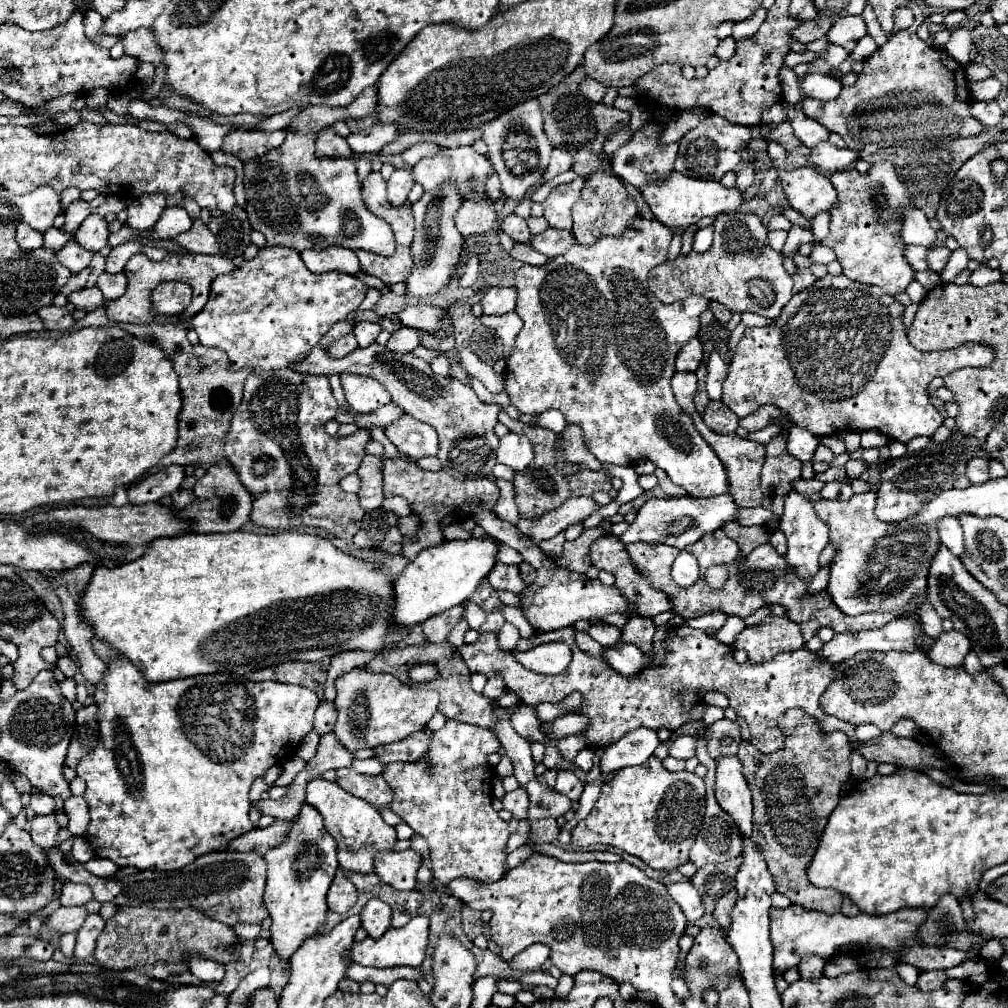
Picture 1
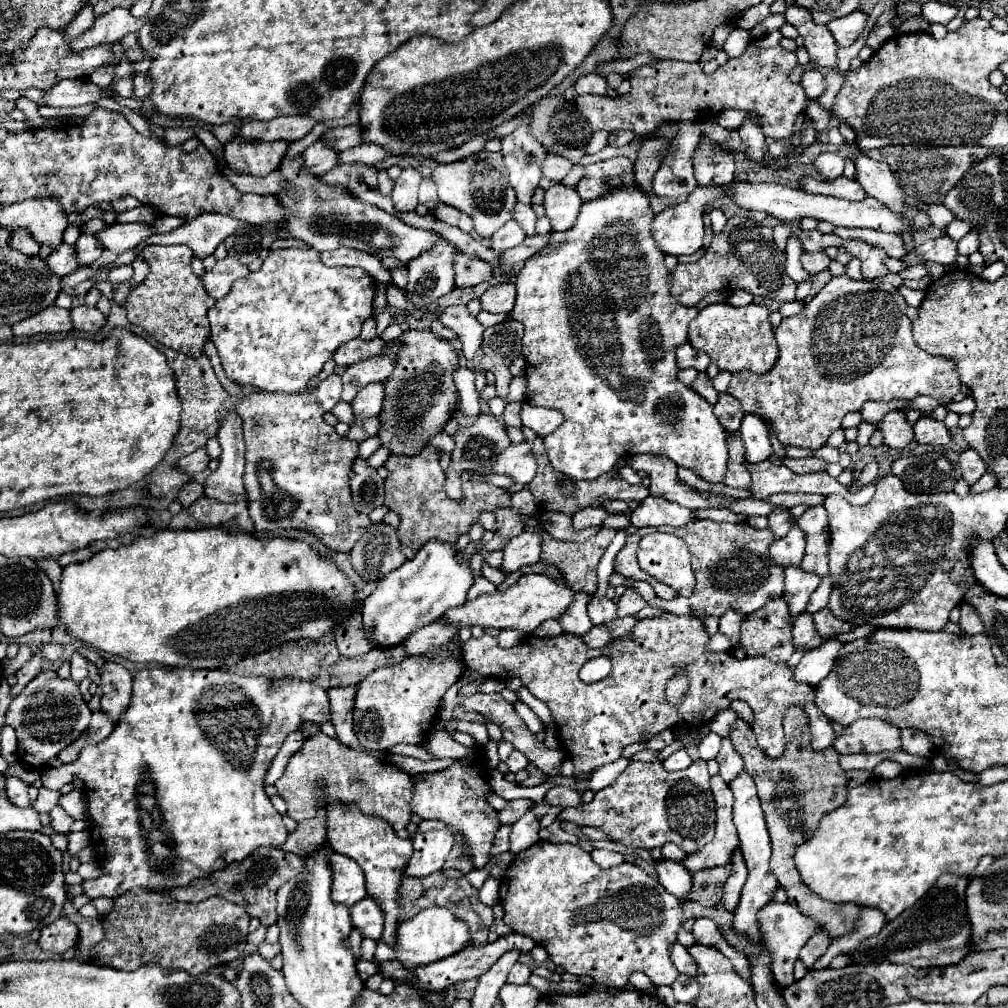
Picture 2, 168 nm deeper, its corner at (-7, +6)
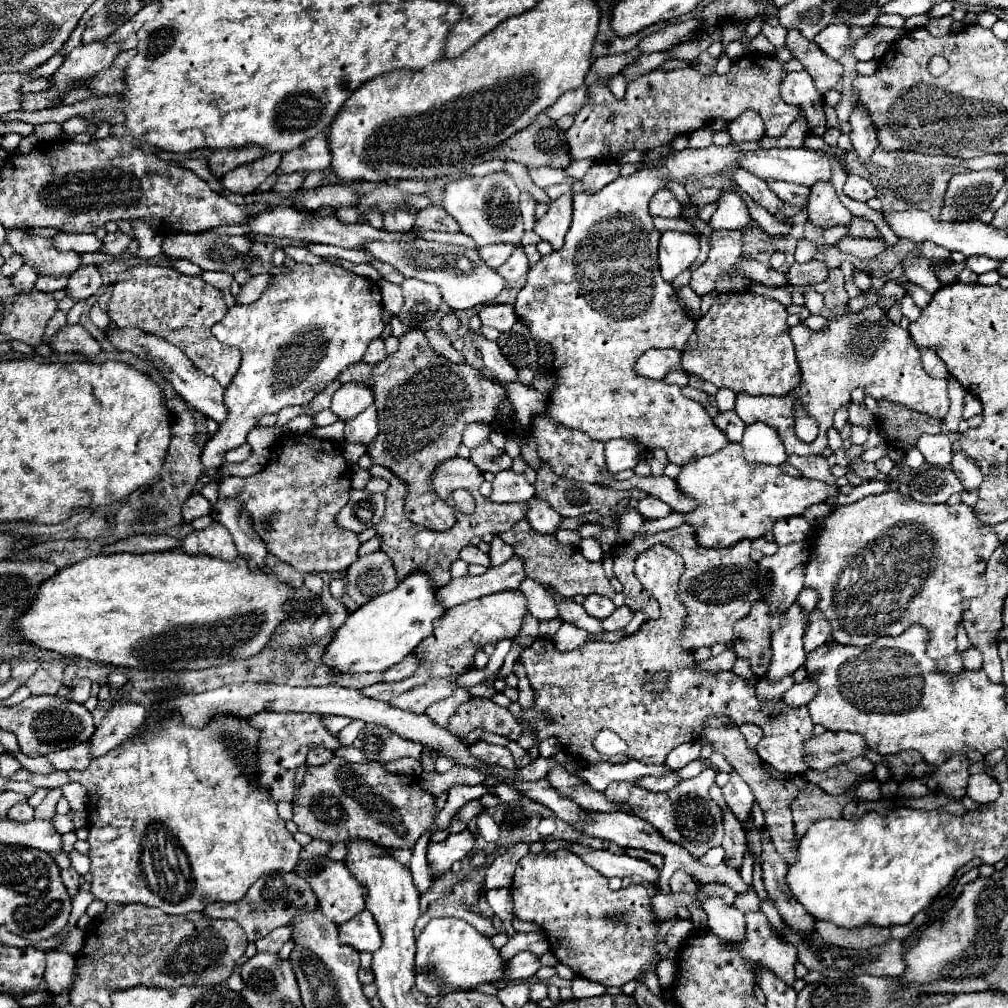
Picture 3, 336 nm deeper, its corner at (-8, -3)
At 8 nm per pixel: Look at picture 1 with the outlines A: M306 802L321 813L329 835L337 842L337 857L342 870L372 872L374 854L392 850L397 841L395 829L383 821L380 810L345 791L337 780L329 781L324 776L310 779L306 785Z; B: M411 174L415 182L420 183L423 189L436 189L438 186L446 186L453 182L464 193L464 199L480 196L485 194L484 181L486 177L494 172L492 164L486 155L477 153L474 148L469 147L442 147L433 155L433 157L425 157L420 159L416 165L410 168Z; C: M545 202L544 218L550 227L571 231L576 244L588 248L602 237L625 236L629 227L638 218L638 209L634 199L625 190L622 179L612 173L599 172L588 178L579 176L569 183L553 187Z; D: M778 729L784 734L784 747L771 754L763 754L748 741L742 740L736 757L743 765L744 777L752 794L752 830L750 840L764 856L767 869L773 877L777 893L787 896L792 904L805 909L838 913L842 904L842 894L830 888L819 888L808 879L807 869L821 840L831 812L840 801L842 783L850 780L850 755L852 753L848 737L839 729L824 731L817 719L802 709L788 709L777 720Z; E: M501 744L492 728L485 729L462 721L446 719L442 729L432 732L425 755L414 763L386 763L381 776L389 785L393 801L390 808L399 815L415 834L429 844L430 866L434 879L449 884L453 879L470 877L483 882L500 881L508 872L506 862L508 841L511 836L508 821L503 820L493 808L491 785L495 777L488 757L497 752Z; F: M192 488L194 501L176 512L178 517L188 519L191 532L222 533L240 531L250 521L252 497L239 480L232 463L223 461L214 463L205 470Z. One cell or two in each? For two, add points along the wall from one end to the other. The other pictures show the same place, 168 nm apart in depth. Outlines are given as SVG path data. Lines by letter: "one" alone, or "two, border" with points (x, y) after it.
A: one
B: one
C: two, border (587, 178), (578, 198), (570, 209), (571, 230)
D: one
E: one
F: one

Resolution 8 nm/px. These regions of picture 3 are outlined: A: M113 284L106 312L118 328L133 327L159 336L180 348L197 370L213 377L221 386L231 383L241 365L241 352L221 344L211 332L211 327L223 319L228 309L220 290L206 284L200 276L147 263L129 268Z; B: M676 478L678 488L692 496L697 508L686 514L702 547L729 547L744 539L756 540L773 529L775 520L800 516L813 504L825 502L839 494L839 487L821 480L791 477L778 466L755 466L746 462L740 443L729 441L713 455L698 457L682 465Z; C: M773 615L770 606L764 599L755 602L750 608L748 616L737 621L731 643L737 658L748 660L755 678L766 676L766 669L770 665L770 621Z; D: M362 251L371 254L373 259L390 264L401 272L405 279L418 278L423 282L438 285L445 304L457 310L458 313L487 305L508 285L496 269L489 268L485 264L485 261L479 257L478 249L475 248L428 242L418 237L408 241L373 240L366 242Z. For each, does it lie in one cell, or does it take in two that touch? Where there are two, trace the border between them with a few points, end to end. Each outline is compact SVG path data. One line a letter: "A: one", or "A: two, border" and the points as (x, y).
A: one
B: one
C: one
D: one

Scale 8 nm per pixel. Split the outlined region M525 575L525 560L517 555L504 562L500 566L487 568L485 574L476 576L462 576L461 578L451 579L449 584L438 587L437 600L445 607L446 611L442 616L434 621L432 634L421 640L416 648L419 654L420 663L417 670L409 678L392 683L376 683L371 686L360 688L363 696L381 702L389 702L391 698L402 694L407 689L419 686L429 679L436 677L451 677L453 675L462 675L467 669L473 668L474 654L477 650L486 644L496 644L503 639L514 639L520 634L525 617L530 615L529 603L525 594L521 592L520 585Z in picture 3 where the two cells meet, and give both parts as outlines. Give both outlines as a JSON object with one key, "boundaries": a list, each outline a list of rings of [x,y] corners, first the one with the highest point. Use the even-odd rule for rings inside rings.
{"boundaries":[[[[517,555],[500,566],[487,568],[485,574],[451,579],[449,584],[438,587],[437,600],[445,609],[454,608],[469,600],[520,589],[525,575],[525,560]]],[[[520,589],[504,590],[446,609],[434,621],[432,634],[421,640],[417,646],[415,652],[419,654],[420,663],[413,675],[398,682],[380,682],[365,686],[360,688],[361,694],[372,700],[388,703],[394,696],[429,679],[462,675],[467,669],[473,668],[474,654],[479,648],[489,643],[496,644],[503,639],[514,639],[520,634],[525,617],[530,615],[527,601]]]]}

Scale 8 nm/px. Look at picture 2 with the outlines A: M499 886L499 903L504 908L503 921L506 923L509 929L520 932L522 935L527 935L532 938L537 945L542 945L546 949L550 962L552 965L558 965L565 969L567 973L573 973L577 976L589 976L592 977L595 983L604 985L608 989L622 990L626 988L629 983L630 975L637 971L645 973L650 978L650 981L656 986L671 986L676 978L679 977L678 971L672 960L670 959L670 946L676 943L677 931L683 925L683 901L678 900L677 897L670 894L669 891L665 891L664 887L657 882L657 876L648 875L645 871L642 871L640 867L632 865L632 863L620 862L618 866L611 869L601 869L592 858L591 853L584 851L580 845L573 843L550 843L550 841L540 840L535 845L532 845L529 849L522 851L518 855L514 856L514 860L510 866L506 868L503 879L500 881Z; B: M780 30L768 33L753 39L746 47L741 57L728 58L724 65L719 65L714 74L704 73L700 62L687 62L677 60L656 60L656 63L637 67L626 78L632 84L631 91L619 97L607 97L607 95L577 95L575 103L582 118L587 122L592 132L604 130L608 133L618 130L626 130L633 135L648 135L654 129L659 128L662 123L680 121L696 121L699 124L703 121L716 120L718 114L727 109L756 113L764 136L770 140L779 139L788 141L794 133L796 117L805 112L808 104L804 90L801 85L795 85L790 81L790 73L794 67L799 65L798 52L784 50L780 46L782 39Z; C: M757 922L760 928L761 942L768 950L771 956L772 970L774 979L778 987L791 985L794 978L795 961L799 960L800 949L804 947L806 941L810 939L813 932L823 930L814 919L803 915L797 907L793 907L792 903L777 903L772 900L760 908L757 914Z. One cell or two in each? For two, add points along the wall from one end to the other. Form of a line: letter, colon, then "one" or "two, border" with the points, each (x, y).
A: one
B: one
C: one

